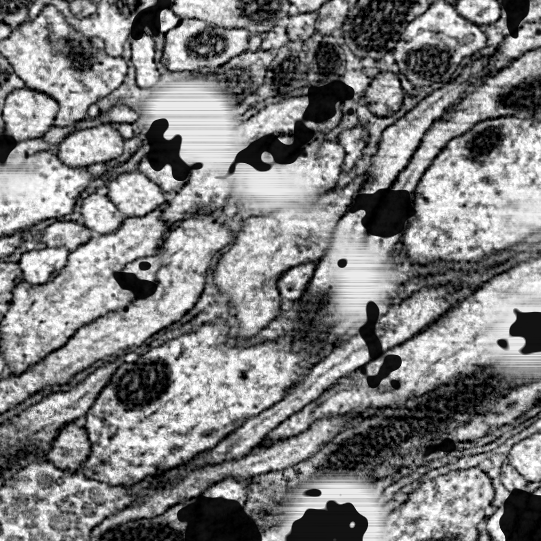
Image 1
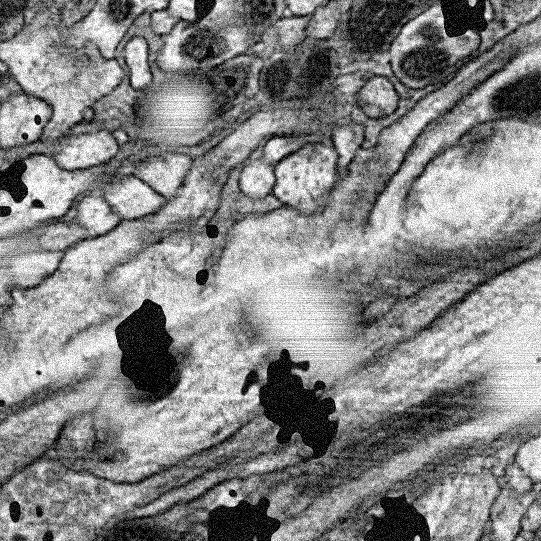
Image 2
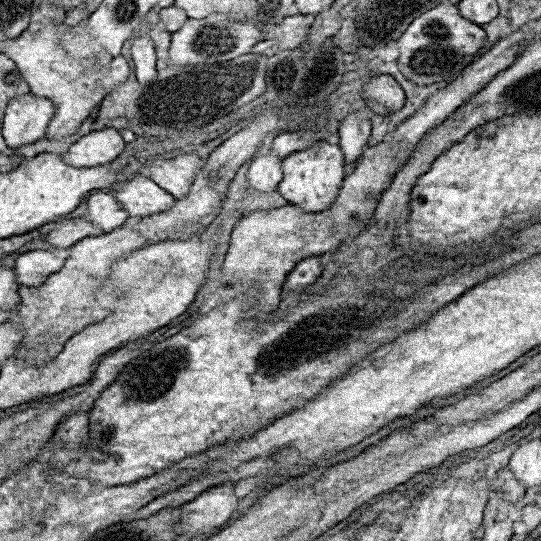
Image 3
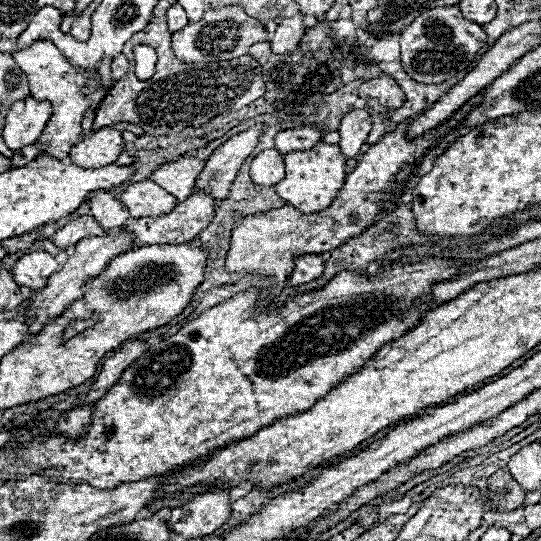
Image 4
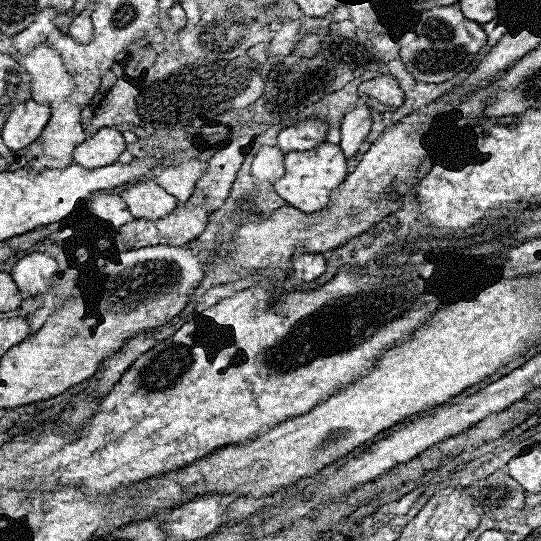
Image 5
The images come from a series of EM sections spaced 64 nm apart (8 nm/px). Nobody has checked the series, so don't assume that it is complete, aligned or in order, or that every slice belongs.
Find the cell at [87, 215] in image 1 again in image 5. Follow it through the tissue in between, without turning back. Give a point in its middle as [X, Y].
[111, 209]

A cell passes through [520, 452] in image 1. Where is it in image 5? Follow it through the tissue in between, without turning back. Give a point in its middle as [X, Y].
[536, 471]

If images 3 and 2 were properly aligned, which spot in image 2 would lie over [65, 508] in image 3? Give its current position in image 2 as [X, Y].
[71, 506]

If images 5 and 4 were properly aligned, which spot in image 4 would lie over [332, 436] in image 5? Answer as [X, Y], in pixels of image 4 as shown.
[332, 436]

